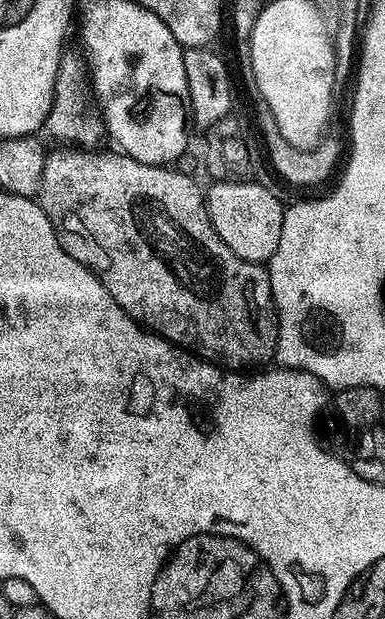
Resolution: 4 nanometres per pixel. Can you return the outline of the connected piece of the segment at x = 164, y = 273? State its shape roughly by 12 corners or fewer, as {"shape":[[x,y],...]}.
{"shape":[[50,151],[35,197],[132,320],[274,359],[269,273],[185,172]]}

